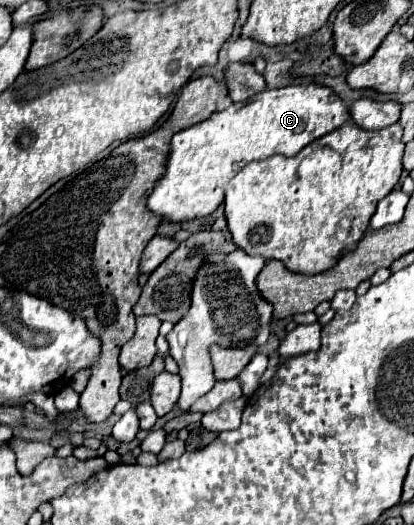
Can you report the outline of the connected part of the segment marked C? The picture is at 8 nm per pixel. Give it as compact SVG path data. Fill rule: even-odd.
M287 85L265 89L245 103L233 103L215 113L215 119L201 121L177 133L171 141L165 175L157 181L147 207L169 221L191 221L211 215L225 197L227 183L251 161L273 155L293 157L309 141L315 141L349 121L347 103L325 85Z

